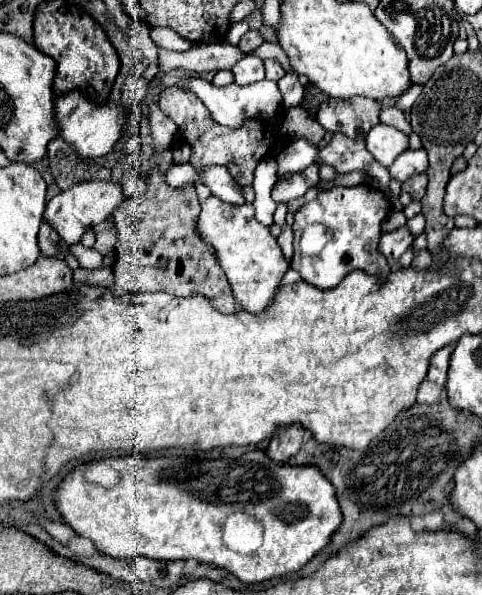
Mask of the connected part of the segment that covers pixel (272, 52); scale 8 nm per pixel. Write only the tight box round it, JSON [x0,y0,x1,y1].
[251,41,293,72]

